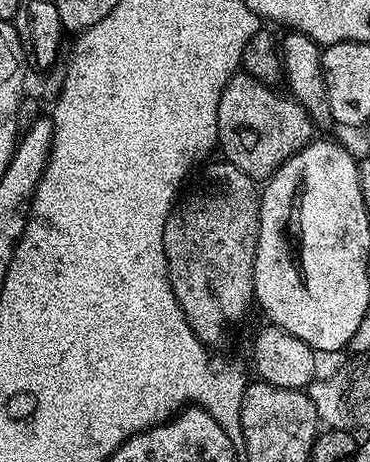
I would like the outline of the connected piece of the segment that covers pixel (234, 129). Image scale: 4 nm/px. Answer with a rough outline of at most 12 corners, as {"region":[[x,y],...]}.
{"region":[[239,73],[218,106],[221,158],[255,181],[316,135],[289,94]]}

